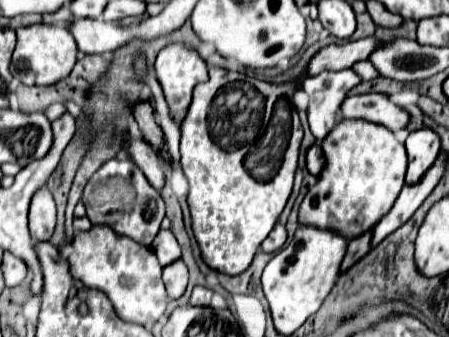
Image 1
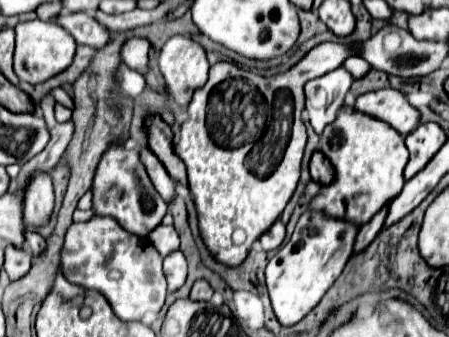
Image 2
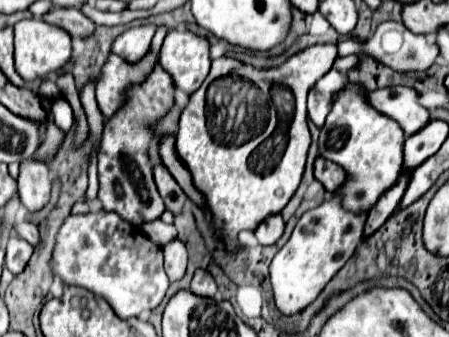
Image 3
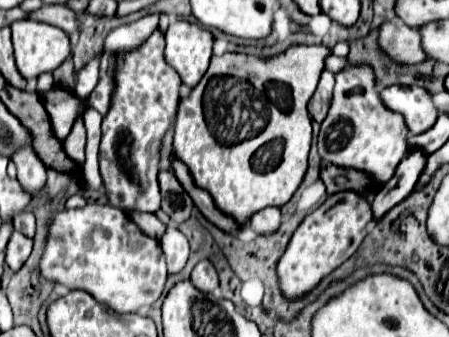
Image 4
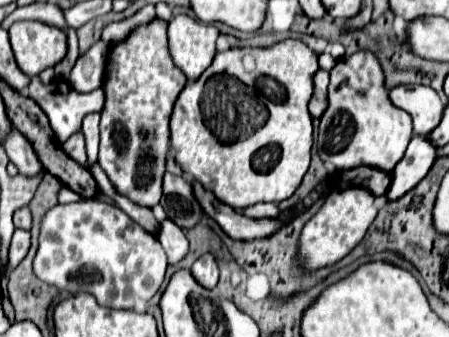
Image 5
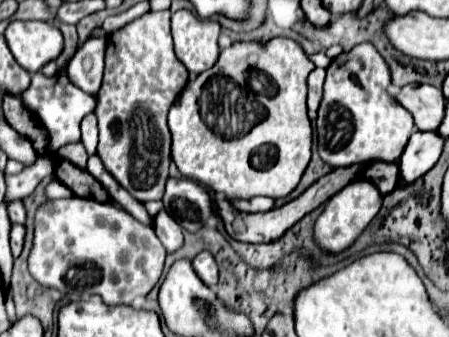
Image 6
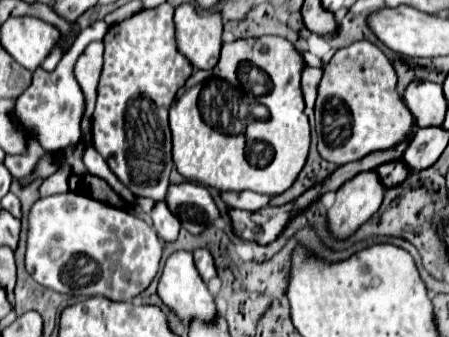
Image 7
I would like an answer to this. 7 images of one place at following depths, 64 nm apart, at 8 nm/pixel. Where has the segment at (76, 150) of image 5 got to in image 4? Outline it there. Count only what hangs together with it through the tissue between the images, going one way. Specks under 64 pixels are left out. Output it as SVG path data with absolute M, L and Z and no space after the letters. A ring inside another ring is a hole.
M80 116L80 118L76 118L76 124L72 126L72 132L68 134L68 138L64 142L64 150L72 160L84 162L84 146L86 146L86 128L84 128L84 120Z

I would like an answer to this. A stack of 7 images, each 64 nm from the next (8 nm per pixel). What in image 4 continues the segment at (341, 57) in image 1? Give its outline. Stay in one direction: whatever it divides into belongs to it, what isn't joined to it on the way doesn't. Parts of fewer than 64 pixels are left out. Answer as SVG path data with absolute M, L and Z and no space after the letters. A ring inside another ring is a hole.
M292 46L284 54L268 60L234 52L214 56L200 84L192 88L188 98L180 100L174 128L174 154L188 166L196 186L208 190L214 196L216 208L234 218L236 224L246 226L266 206L284 206L300 186L312 140L312 120L306 104L316 90L330 54L326 46Z

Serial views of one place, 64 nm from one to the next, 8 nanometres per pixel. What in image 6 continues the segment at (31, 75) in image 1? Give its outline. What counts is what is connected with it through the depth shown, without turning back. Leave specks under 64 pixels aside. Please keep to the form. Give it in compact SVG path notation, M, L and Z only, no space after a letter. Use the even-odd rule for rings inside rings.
M14 20L4 36L16 62L30 74L56 60L64 48L62 32L50 22Z

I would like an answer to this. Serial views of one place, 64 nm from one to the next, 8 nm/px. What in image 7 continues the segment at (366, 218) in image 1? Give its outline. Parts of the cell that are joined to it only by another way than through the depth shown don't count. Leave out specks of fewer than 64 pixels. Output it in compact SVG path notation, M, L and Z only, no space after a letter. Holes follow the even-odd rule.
M368 40L354 42L348 48L338 50L324 68L324 76L318 88L316 100L316 134L318 134L318 152L324 160L338 166L356 162L376 150L394 148L394 144L404 142L414 132L414 118L406 104L396 94L396 72L384 52Z

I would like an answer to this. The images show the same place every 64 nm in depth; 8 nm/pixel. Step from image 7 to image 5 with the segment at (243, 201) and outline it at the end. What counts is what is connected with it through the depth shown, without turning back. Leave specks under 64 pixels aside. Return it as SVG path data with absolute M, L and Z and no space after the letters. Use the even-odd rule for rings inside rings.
M256 204L256 206L244 208L242 214L252 218L252 220L258 220L258 218L278 218L280 210L278 210L276 204Z

